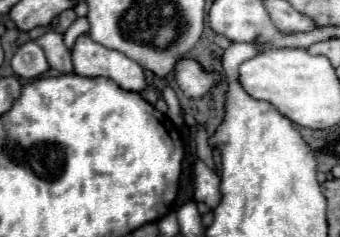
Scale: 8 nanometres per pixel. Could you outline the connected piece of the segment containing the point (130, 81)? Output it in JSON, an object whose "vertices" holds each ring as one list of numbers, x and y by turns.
{"vertices":[[82,34,72,48,74,72,84,78,110,78,122,90,142,94,146,88,144,70,138,62,130,60,118,50,104,48]]}

